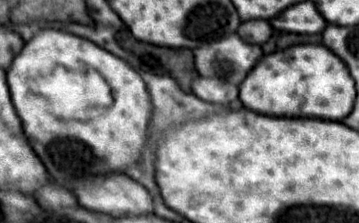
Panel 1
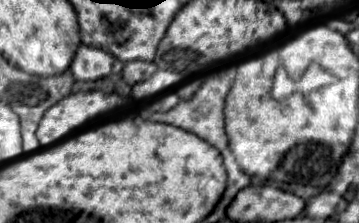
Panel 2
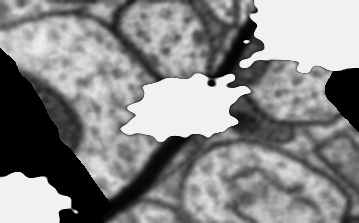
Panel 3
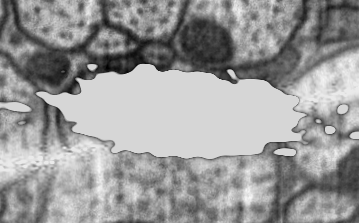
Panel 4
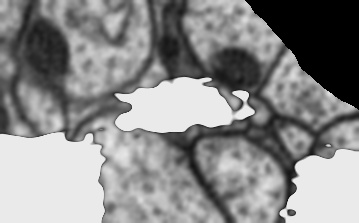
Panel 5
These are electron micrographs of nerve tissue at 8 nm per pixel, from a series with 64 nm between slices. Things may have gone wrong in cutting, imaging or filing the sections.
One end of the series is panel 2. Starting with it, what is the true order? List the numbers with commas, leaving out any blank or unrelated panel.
2, 5, 1, 4, 3

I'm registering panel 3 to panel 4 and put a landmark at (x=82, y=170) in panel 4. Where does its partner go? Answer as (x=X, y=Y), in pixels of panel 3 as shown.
(x=80, y=37)

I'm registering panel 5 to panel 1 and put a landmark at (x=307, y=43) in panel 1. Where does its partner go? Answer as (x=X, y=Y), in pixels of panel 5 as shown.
(x=280, y=161)

